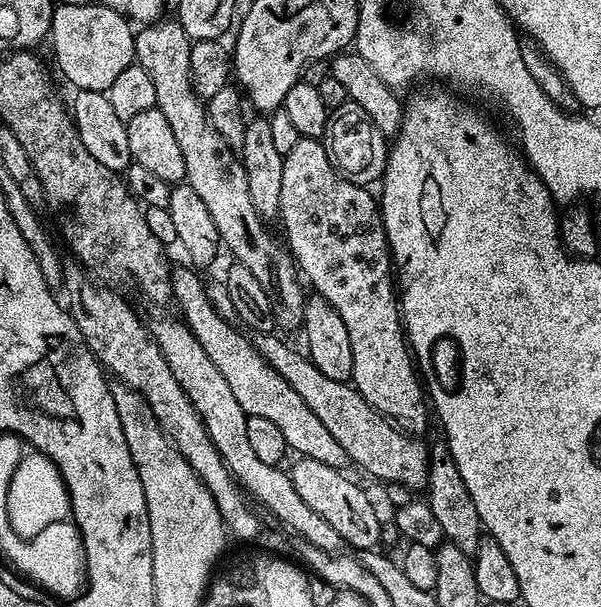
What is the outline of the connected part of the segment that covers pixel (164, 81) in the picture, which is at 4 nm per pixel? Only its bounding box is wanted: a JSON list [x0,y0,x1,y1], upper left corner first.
[135,17,307,328]

